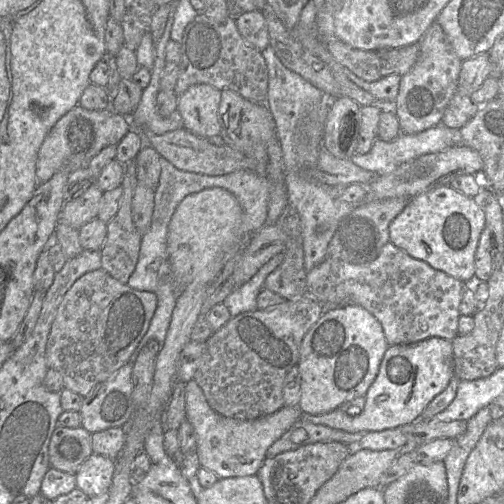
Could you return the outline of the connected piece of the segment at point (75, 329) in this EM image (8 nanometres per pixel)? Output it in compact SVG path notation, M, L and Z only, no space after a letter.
M102 268L85 273L73 283L58 306L46 344L48 368L55 369L61 374L65 389L81 397L86 396L94 386L109 379L128 363L146 334L156 307L157 297L153 292L133 289L113 278Z

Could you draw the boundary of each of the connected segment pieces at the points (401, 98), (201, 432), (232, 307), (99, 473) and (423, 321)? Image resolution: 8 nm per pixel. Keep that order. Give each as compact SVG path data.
M435 20L426 30L419 43L419 56L400 81L394 102L394 112L400 125L400 133L415 134L442 122L444 111L457 91L462 60L455 54L442 27Z
M190 380L185 386L186 419L196 434L196 452L202 468L210 470L219 479L257 475L268 448L298 419L302 411L298 406L284 405L278 411L255 420L237 420L214 411L196 383Z
M278 254L263 265L246 283L235 288L223 301L232 317L257 309L257 297L264 288L267 276L284 260L284 255Z
M92 453L75 473L76 487L88 498L108 492L112 484L115 460Z
M391 241L381 249L379 255L367 264L351 264L341 260L325 258L306 275L307 294L318 300L324 308L359 305L372 313L381 323L389 346L415 344L431 337L453 340L458 334L459 306L466 283L455 279L428 263L413 258Z

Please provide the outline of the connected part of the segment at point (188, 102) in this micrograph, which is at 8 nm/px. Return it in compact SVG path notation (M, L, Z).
M195 84L178 96L177 112L184 128L205 139L219 136L221 91L209 84Z

